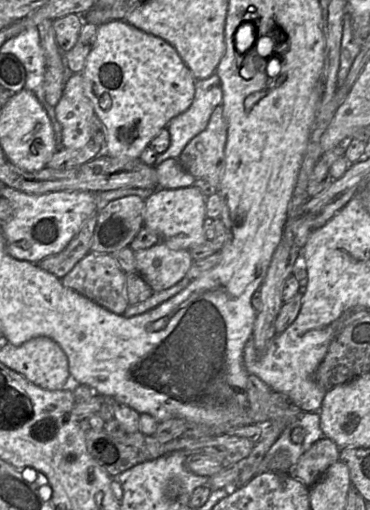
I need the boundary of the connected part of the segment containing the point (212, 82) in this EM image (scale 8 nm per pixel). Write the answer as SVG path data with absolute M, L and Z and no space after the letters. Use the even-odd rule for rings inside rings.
M217 74L196 80L194 100L184 113L168 123L166 128L170 134L170 145L157 156L154 166L170 158L179 159L189 141L205 130L214 109L221 105L222 98L221 80Z

